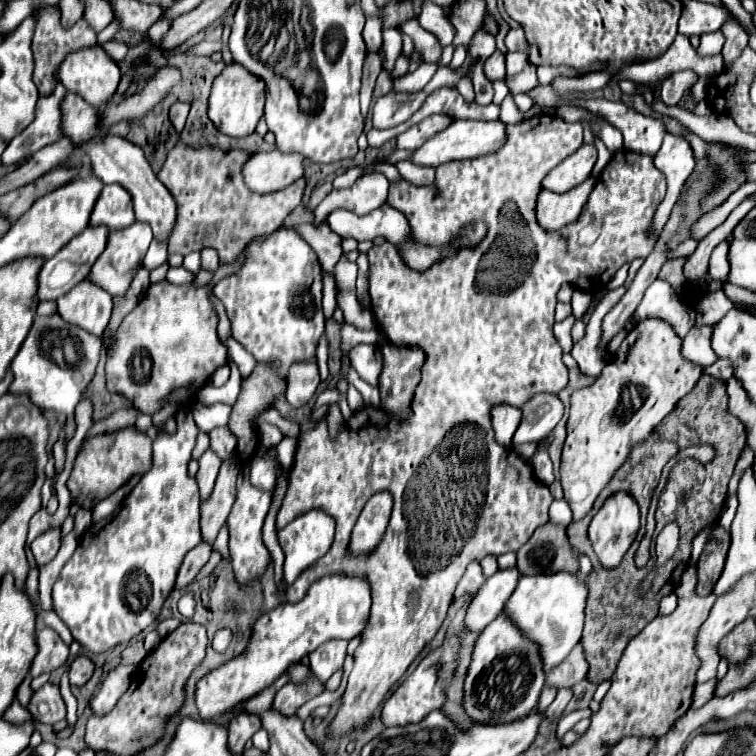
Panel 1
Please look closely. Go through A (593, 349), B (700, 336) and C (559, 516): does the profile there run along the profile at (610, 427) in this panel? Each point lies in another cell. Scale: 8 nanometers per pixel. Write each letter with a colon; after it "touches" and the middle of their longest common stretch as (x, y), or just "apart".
A: touches (601, 370)
B: touches (689, 360)
C: touches (569, 507)

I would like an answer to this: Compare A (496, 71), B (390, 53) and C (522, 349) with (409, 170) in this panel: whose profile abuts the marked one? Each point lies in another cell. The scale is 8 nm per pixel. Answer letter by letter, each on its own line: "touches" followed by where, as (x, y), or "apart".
A: apart
B: apart
C: touches (422, 185)

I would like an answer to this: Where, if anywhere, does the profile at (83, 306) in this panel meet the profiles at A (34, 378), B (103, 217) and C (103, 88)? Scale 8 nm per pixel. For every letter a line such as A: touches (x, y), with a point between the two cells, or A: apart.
A: touches (78, 326)
B: apart
C: apart

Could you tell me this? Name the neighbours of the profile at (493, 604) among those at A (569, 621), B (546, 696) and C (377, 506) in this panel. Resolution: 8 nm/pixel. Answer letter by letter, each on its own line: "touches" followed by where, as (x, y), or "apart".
A: touches (511, 594)
B: apart
C: apart

